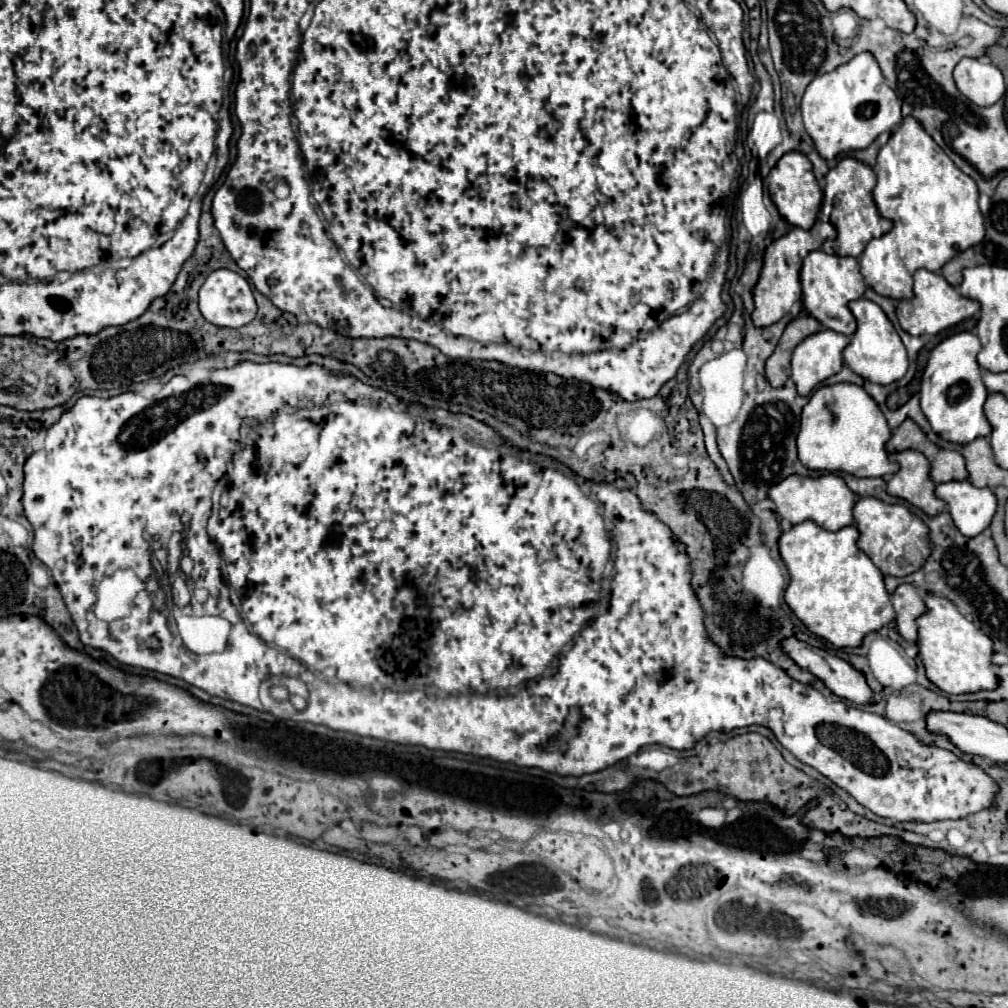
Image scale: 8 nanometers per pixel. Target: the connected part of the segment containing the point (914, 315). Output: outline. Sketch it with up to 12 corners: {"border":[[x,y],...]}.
{"border":[[918,269],[896,307],[910,335],[936,335],[980,305],[942,275]]}

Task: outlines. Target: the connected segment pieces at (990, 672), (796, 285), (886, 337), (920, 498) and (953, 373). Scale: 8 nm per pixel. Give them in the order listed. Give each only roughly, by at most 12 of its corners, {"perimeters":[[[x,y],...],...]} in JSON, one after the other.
{"perimeters":[[[938,595],[916,619],[926,677],[994,689],[992,641]],[[830,221],[794,227],[764,251],[752,287],[756,327],[800,301],[802,259],[836,239]],[[850,303],[858,329],[844,363],[870,383],[906,375],[906,349],[884,311]],[[918,451],[892,453],[900,471],[888,493],[940,515],[946,503],[934,495],[930,465]],[[940,341],[920,383],[936,435],[966,445],[988,437],[980,341]]]}

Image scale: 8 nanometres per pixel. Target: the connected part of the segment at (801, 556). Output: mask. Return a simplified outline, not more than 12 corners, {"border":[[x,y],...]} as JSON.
{"border":[[854,525],[778,539],[788,607],[834,647],[894,619]]}

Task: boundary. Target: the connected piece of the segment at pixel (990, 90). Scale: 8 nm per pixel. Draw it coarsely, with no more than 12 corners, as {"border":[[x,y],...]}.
{"border":[[964,57],[954,69],[958,91],[978,107],[1006,91],[1000,69]]}

